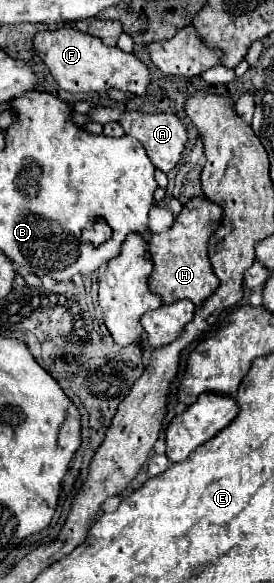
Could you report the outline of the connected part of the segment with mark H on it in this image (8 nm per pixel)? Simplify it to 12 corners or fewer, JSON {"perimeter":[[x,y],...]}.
{"perimeter":[[184,204],[166,234],[154,234],[148,286],[164,304],[200,306],[218,276],[208,242],[222,208]]}

